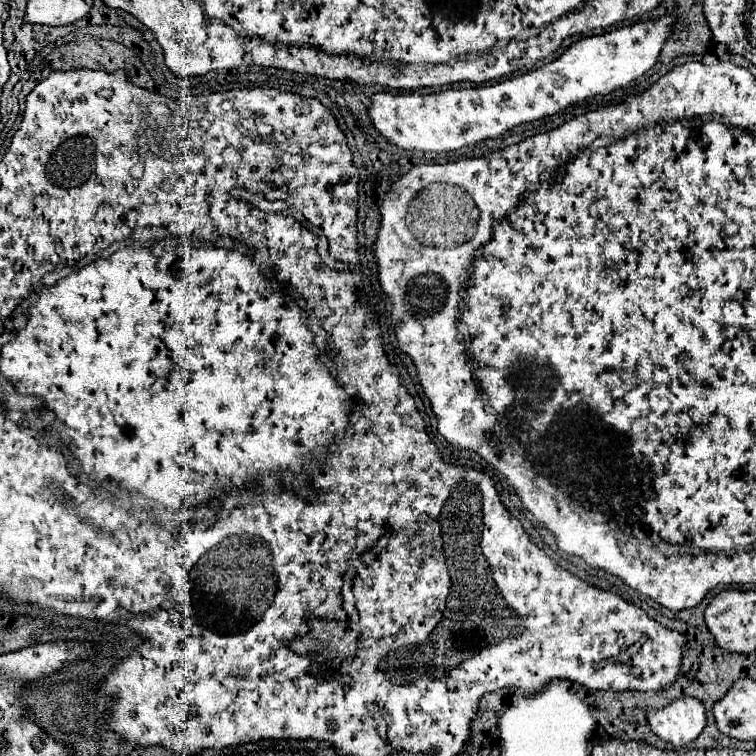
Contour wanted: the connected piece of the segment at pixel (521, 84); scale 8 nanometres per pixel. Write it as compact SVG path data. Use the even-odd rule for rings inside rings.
M663 16L655 22L637 22L607 34L581 38L573 42L555 62L493 86L461 90L447 88L425 96L418 92L379 92L371 100L369 116L373 126L399 148L423 152L459 150L487 138L497 138L519 124L551 116L587 98L625 88L657 62L661 46L671 32L671 24L673 16Z

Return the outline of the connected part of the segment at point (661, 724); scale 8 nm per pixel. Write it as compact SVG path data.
M681 696L665 708L649 710L647 722L651 730L673 746L685 746L705 728L705 708L693 696Z

